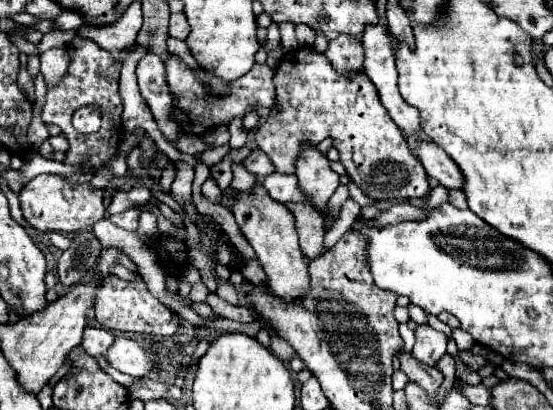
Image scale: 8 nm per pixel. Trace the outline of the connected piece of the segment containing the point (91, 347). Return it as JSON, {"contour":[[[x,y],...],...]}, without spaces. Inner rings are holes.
{"contour":[[[87,326],[85,332],[83,332],[81,348],[89,356],[103,356],[107,352],[107,348],[113,344],[113,340],[115,340],[115,336],[109,330],[95,328],[95,326]]]}

